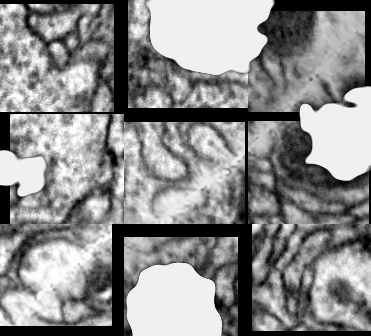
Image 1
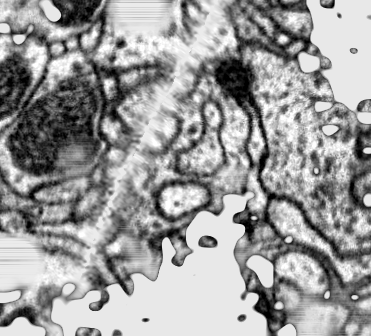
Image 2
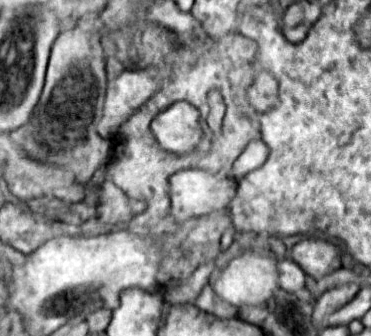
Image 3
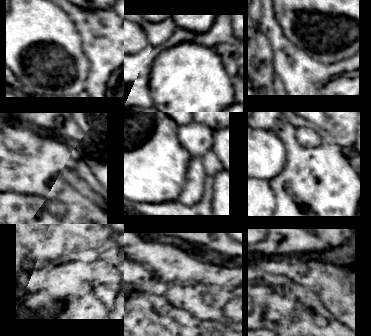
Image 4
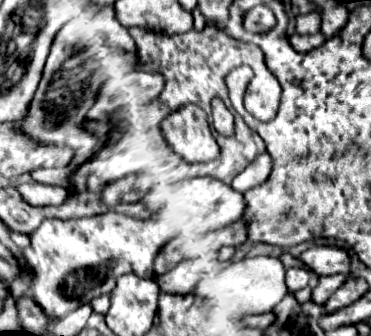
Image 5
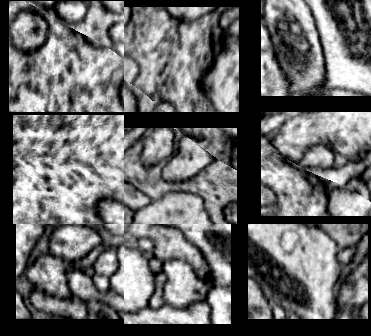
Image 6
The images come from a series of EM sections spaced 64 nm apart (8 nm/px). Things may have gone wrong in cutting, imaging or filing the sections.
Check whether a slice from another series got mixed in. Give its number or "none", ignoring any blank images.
4

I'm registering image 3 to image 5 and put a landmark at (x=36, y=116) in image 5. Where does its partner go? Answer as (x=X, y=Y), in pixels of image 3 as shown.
(x=44, y=122)

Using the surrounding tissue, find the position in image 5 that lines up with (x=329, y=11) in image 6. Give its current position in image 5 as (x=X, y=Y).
(x=43, y=24)

